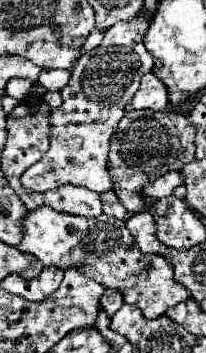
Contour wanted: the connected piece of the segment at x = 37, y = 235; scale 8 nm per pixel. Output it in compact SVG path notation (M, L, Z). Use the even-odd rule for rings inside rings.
M44 205L28 211L22 221L22 241L18 251L38 257L44 265L54 265L58 269L78 267L86 277L96 279L104 287L122 291L124 301L136 305L146 319L156 319L166 313L166 309L186 301L190 295L186 287L174 281L174 269L160 255L140 255L134 237L126 229L126 223L108 215L100 217L74 217L68 213L54 211Z

